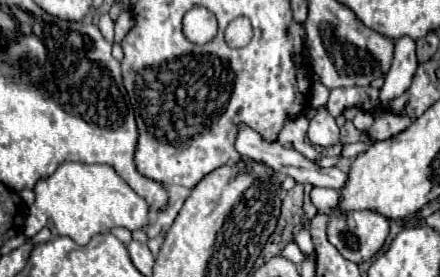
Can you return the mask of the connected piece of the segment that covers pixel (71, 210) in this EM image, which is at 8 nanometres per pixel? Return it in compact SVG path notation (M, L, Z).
M62 163L52 175L36 183L34 193L36 199L24 219L24 235L36 235L48 227L52 235L66 235L86 245L94 235L108 233L114 227L136 231L148 225L148 203L108 165Z

